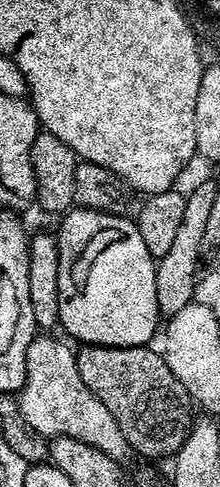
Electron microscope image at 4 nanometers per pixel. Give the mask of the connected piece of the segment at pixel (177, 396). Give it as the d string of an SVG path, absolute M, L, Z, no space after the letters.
M85 344L80 349L76 351L79 376L83 376L83 384L91 388L103 408L115 416L130 451L145 458L168 459L176 455L183 440L187 440L195 414L189 411L190 396L168 367L164 353L156 354L149 346Z

